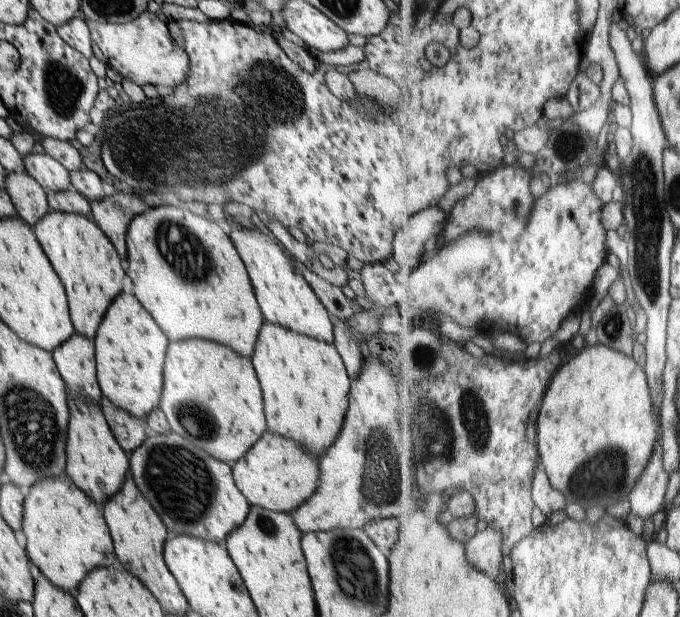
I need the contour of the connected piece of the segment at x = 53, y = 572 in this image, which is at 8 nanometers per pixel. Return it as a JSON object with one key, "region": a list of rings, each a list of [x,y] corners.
{"region":[[[65,473],[40,480],[29,488],[24,499],[22,528],[29,560],[64,592],[76,590],[94,568],[111,567],[117,557],[102,508]]]}

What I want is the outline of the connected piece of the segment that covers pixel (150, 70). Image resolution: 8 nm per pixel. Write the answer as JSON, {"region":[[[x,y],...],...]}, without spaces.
{"region":[[[147,11],[138,16],[137,20],[123,23],[122,25],[117,23],[96,23],[89,19],[86,22],[91,33],[91,40],[98,46],[104,58],[106,58],[107,64],[116,69],[123,78],[129,78],[140,87],[149,84],[154,87],[164,86],[172,87],[173,89],[185,80],[189,70],[188,56],[173,40],[168,24],[159,20],[156,14]]]}

